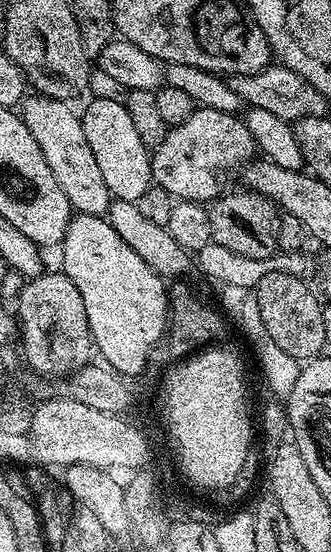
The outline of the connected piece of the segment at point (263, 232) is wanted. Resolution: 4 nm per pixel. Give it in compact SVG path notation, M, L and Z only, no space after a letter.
M228 191L220 195L218 200L210 201L207 213L211 243L226 246L228 250L233 250L236 254L245 254L245 258L264 260L276 255L279 246L277 234L281 230L279 207L269 198L256 192L238 191Z

